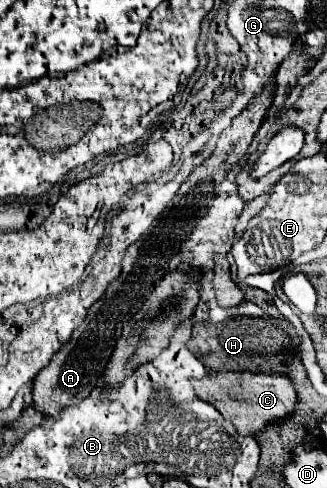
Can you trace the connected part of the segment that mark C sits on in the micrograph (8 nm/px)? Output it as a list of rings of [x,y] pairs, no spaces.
[[[208,372],[200,380],[192,380],[198,398],[210,402],[226,420],[230,420],[238,434],[254,436],[270,422],[278,422],[294,410],[294,386],[286,376],[252,374],[252,372]]]

